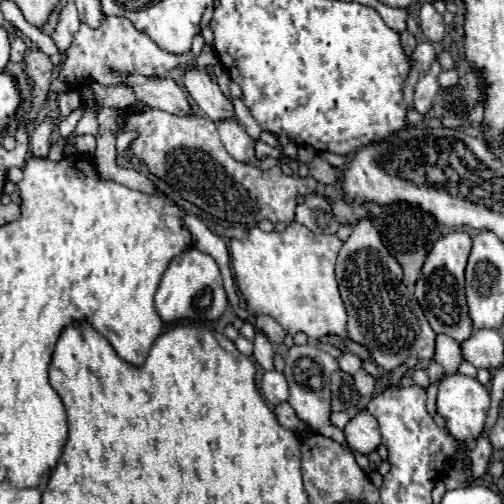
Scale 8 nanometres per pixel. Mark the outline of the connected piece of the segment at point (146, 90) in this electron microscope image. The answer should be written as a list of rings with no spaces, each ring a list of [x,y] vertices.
[[[128,77],[128,85],[134,89],[138,101],[148,103],[150,107],[156,107],[180,117],[194,113],[186,91],[172,79],[144,81],[144,77]]]

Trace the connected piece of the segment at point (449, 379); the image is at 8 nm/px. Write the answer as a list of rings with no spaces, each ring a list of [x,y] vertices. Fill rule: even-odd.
[[[452,373],[452,375],[446,375],[440,381],[440,389],[438,389],[438,413],[444,417],[446,429],[458,441],[462,441],[462,443],[474,443],[478,439],[478,435],[484,429],[488,409],[490,409],[488,389],[484,385],[480,385],[476,379]]]

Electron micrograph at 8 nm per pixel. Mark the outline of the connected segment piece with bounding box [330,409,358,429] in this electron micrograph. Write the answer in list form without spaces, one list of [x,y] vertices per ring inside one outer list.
[[[350,409],[350,411],[342,411],[342,413],[332,413],[330,415],[330,423],[338,429],[344,429],[344,425],[358,413],[358,409]]]

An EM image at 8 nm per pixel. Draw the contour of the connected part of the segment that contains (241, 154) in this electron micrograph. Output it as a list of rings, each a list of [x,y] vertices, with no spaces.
[[[222,119],[216,123],[216,129],[220,133],[220,139],[226,147],[226,151],[236,159],[236,161],[248,161],[254,157],[254,139],[246,133],[244,125],[236,119]]]

